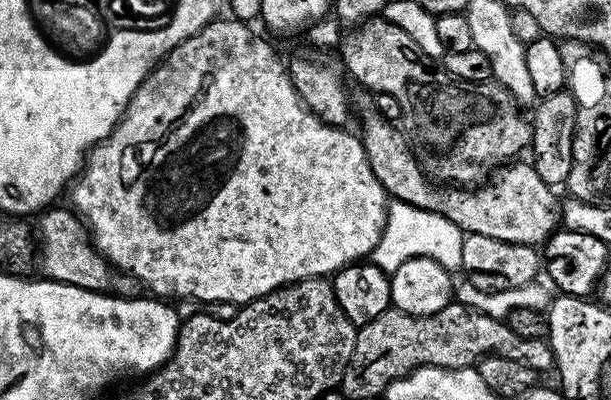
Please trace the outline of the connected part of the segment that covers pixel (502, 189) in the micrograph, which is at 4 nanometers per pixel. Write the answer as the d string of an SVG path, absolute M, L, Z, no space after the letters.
M373 112L368 115L360 129L362 147L368 156L369 164L372 166L373 175L380 180L380 184L385 188L387 195L394 200L400 200L422 210L438 213L452 222L464 234L476 234L490 236L492 239L501 242L520 243L522 245L538 246L545 243L558 229L562 222L562 206L553 187L544 183L536 172L533 163L518 160L509 162L497 167L489 178L481 185L481 188L461 188L453 187L444 192L443 187L437 186L428 180L419 164L415 160L409 146L404 142L399 131L387 122L381 113Z

